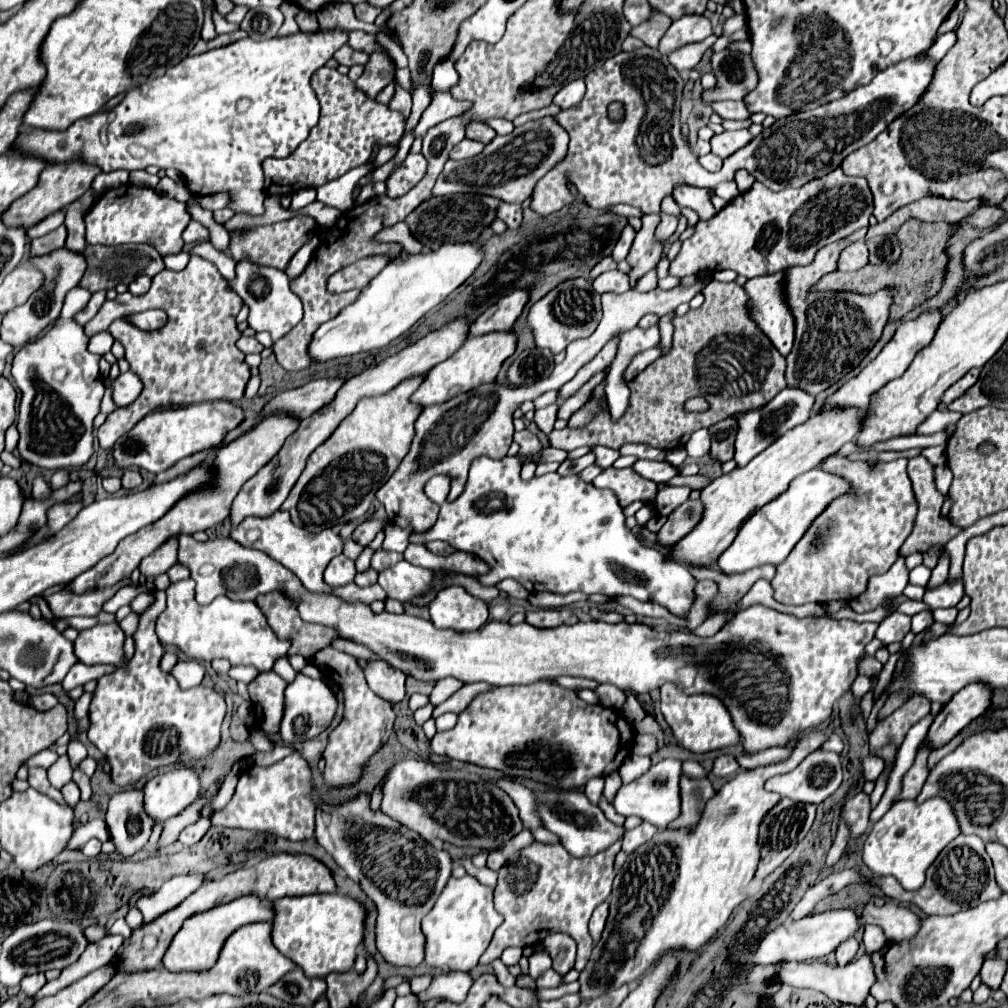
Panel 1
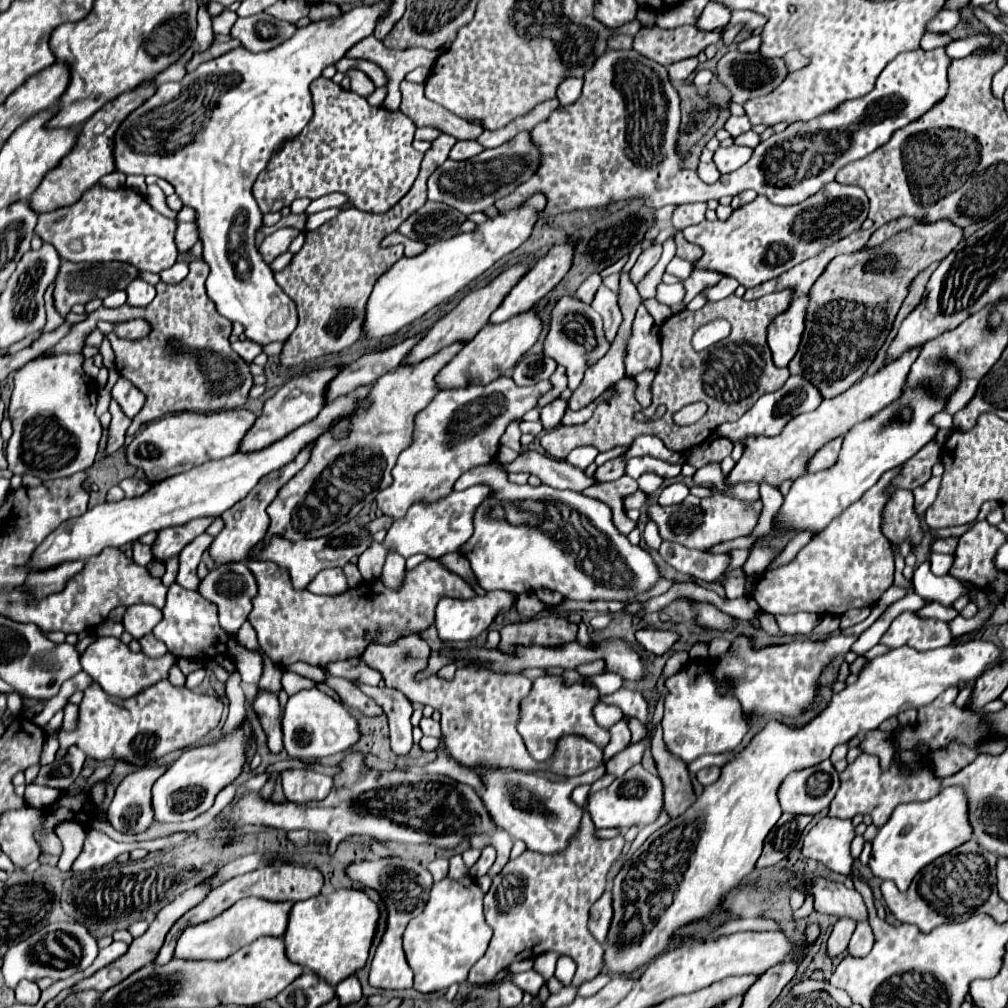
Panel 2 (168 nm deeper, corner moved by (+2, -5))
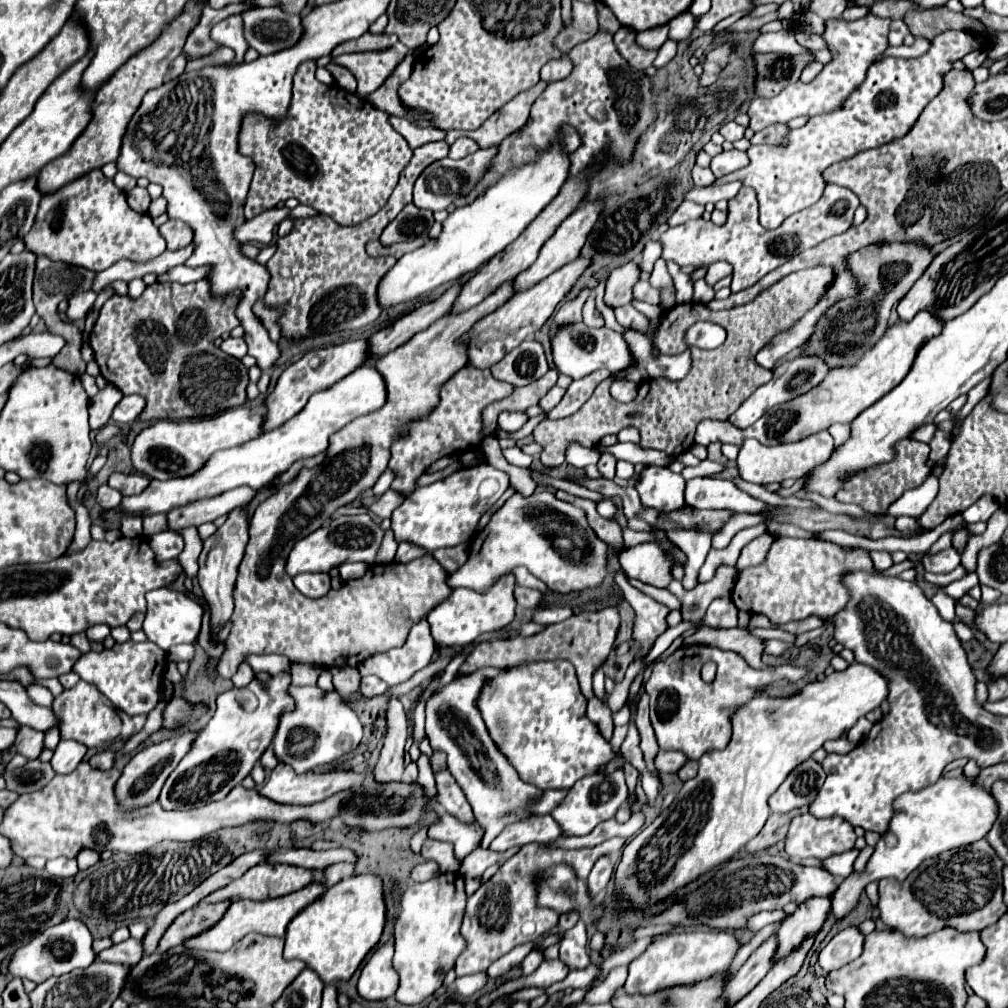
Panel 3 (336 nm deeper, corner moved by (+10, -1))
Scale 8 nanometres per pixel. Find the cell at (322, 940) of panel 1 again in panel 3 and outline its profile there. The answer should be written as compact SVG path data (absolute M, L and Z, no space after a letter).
M354 875L330 887L288 925L284 959L302 959L324 983L348 981L382 937L386 925L384 885L378 875Z

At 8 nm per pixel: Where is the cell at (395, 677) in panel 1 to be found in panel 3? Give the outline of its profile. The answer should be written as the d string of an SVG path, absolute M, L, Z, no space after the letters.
M392 699L388 703L388 735L384 741L384 749L380 753L380 761L374 769L374 781L392 783L402 781L404 773L404 743L406 743L406 715L402 703Z

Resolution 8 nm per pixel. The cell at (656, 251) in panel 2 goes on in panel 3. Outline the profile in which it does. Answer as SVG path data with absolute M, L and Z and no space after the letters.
M636 263L622 265L620 269L614 269L610 277L606 279L606 293L604 303L608 307L620 307L632 301L632 285L638 281L640 269Z

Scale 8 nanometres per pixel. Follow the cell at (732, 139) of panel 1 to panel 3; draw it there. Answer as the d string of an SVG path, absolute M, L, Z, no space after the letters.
M730 149L730 151L722 151L720 155L716 155L712 159L710 169L716 177L724 177L728 173L734 173L734 171L746 167L746 165L748 165L748 155L738 149Z

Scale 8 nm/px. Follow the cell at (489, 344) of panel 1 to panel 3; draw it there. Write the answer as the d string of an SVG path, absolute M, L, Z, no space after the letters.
M578 257L572 263L560 267L552 275L548 275L544 281L536 283L530 289L524 289L520 293L514 293L502 307L498 307L494 313L486 315L480 323L472 327L468 333L468 359L470 365L484 369L492 367L492 363L500 361L506 353L510 353L516 345L520 345L524 339L532 337L554 313L556 305L570 293L570 289L576 285L576 281L582 277L582 273L590 267L590 259Z

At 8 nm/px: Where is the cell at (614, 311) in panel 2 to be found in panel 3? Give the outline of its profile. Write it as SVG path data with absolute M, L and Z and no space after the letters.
M588 297L588 301L584 303L584 309L582 309L582 321L584 321L584 325L588 325L588 327L602 327L602 325L604 325L602 315L596 311L594 297Z

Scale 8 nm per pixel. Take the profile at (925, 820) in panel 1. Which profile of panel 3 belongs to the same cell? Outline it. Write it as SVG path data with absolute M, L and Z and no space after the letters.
M940 777L940 781L926 789L920 789L916 793L904 793L904 797L900 797L896 805L900 805L900 809L896 809L896 817L892 819L888 833L882 835L882 839L878 841L866 869L858 875L858 882L849 882L848 877L834 893L832 915L836 915L838 919L846 917L858 905L868 883L886 877L904 881L924 859L936 857L956 847L970 845L986 837L998 815L998 803L994 795L974 779Z

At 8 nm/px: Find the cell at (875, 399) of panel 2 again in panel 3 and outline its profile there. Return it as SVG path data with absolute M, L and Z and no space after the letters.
M920 311L912 321L896 321L890 325L884 333L884 337L868 351L864 357L852 365L852 367L832 367L828 369L824 381L810 389L808 393L784 403L776 405L770 411L766 411L752 427L740 431L730 421L712 421L704 419L697 426L694 445L708 446L716 441L736 443L744 437L758 439L766 445L778 445L778 443L790 443L800 441L808 435L814 435L818 431L828 429L832 423L852 423L864 409L874 405L878 399L882 399L890 389L894 389L910 371L912 361L920 347L934 335L940 335L944 329L944 323L932 315L930 311Z

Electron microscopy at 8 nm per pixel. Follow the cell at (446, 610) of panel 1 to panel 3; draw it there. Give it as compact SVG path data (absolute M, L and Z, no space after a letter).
M502 575L490 589L484 593L472 591L472 589L456 589L452 595L436 605L428 613L428 625L432 631L432 639L436 647L466 647L474 639L478 639L482 633L500 631L506 629L514 619L514 575Z

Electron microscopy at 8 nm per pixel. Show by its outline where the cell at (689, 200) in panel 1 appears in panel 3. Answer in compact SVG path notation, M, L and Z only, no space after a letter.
M684 201L684 203L676 209L676 213L668 219L668 225L674 227L674 225L686 223L686 221L690 221L690 219L700 219L702 213L704 213L704 207L702 207L702 205L692 203L692 201Z

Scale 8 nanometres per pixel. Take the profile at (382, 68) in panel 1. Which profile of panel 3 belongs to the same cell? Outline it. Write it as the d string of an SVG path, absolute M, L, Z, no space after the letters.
M328 63L326 69L332 73L332 77L336 79L338 87L342 87L348 93L354 93L356 91L356 79L352 77L352 73L348 69L344 69L342 65L336 65L336 63Z

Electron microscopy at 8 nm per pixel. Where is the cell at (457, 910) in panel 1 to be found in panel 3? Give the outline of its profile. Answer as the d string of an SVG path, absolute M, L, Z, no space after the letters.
M442 873L436 879L424 883L412 883L402 897L402 911L394 929L394 967L400 975L400 985L396 989L394 999L402 1005L416 1005L430 997L436 989L440 989L444 975L450 967L454 967L456 957L464 951L464 939L460 937L460 925L466 909L466 893L464 893L464 877L460 873Z

